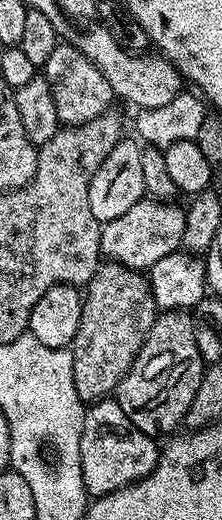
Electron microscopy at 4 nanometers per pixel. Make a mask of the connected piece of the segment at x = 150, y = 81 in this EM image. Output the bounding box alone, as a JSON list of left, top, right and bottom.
[76,26,184,110]

